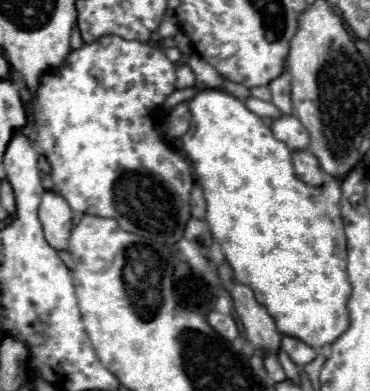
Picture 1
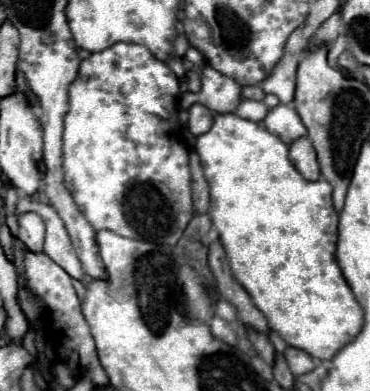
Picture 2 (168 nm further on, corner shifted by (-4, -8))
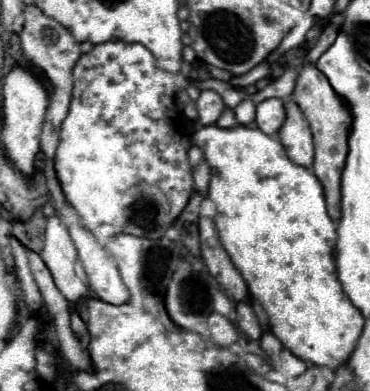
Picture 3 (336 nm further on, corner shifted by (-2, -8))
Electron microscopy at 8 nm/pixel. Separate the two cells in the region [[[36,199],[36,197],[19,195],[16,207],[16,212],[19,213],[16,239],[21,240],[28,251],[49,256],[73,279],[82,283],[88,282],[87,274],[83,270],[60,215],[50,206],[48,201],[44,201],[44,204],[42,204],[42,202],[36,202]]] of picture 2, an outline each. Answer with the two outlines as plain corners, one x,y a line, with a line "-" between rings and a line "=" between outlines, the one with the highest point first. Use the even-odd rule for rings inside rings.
20,194
16,212
37,212
45,224
43,254
54,260
73,279
82,283
88,282
87,274
83,270
60,215
48,201
42,204
42,202
36,202
36,199
36,197
=
37,212
19,213
18,234
16,239
21,240
26,249
34,253
43,253
45,240
45,224

